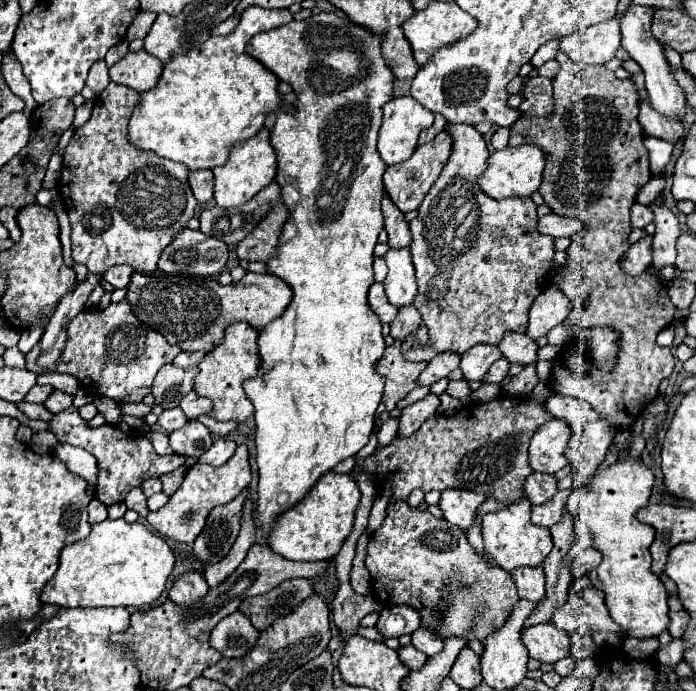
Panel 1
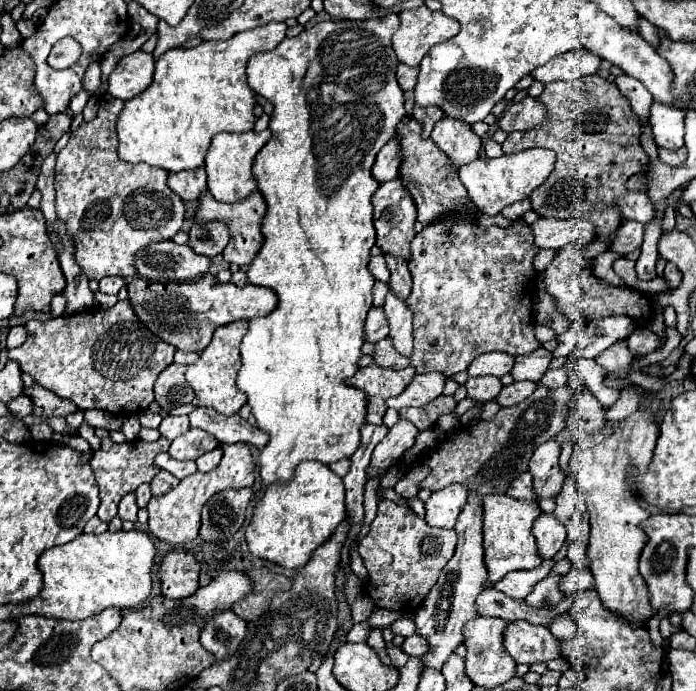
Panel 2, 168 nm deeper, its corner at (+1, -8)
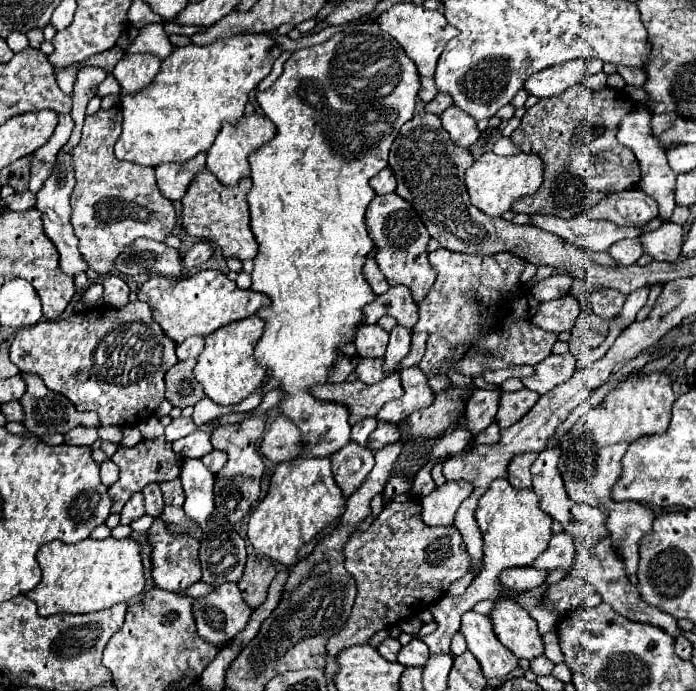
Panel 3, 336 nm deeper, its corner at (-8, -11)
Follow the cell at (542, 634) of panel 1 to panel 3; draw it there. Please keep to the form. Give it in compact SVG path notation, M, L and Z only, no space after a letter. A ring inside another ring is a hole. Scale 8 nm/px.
M503 596L497 600L489 620L493 624L495 636L517 658L533 660L535 656L543 654L543 640L537 632L537 622L525 608L517 604L515 598Z

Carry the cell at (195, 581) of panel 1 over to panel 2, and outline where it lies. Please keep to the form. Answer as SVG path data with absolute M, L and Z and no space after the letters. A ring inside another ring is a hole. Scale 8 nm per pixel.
M170 551L162 559L160 579L162 579L162 595L168 599L184 599L194 595L200 589L198 583L200 563L188 551Z

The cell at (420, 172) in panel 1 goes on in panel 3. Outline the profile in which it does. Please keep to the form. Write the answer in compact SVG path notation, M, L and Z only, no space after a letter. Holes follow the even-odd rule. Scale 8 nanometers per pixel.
M387 194L387 196L377 196L371 200L367 208L367 232L375 244L375 262L379 270L385 274L389 286L407 286L411 290L411 296L415 304L419 304L427 292L431 290L437 272L429 264L429 252L427 244L431 240L427 228L421 224L421 218L415 214L411 204L401 200L401 196Z

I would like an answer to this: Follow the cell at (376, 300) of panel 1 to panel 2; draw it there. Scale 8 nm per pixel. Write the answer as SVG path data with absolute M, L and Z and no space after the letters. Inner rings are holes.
M372 307L368 311L368 319L366 319L366 341L376 343L376 341L384 339L388 333L390 333L390 327L388 327L384 309L382 307Z

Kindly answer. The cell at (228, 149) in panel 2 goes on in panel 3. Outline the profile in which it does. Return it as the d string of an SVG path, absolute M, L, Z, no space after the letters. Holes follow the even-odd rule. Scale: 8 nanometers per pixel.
M251 114L251 116L241 116L239 122L235 126L231 124L223 124L213 146L207 152L207 168L227 186L235 186L241 178L249 176L249 160L247 156L259 148L261 144L265 144L267 140L271 140L275 136L275 126L269 118L261 116L261 114Z

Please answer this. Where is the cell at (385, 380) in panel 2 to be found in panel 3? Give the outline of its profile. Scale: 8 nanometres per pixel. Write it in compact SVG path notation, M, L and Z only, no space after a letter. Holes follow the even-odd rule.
M395 374L373 386L367 386L359 380L341 382L341 384L331 384L331 382L329 384L313 384L311 394L317 400L347 406L349 424L353 426L359 420L363 420L365 416L375 416L385 402L397 400L399 396L403 396L403 388L401 388L399 374Z

